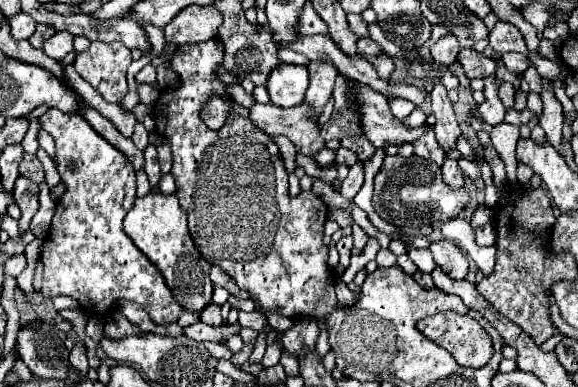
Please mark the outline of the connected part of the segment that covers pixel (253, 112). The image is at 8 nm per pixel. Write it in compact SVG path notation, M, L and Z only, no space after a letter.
M254 103L252 107L248 107L248 115L250 121L262 129L268 137L278 137L284 135L288 137L294 147L308 147L314 143L324 143L324 139L320 137L320 129L314 129L314 119L310 113L308 105L296 105L290 109L280 109L278 105L262 105L262 103Z

